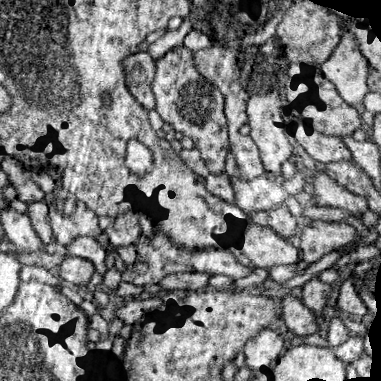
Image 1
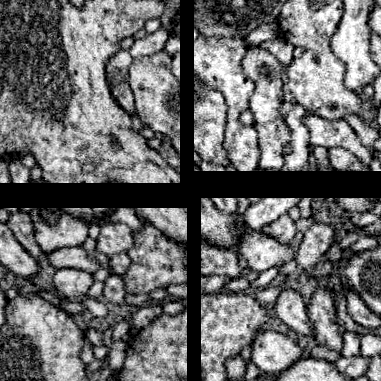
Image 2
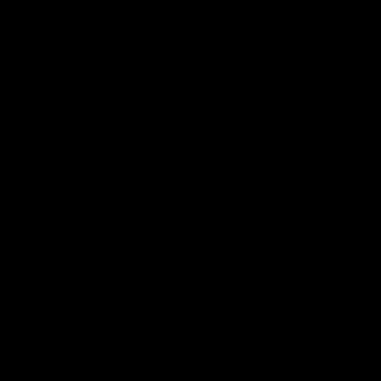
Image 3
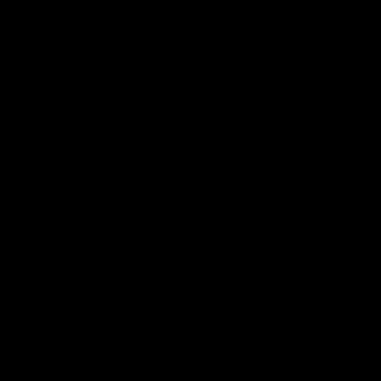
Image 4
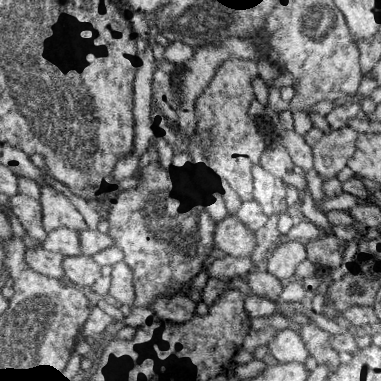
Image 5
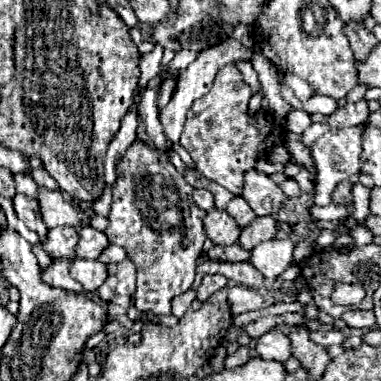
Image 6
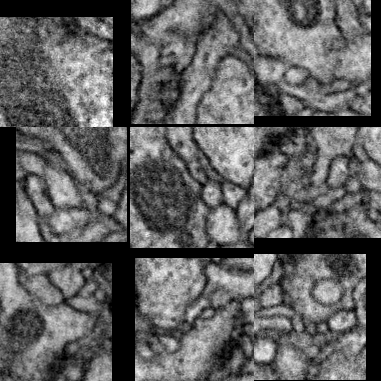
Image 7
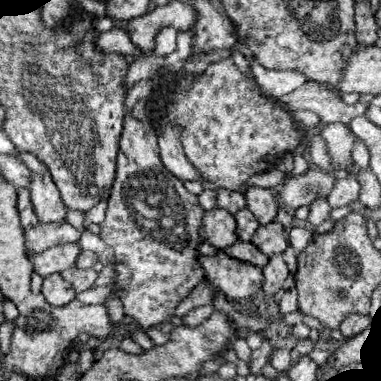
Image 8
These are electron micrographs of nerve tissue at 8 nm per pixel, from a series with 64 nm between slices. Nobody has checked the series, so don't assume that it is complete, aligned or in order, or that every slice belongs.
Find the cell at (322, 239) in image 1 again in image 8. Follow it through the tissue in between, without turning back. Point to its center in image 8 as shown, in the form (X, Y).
(276, 272)

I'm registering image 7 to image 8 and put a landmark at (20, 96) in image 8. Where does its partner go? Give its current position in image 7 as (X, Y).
(5, 111)

